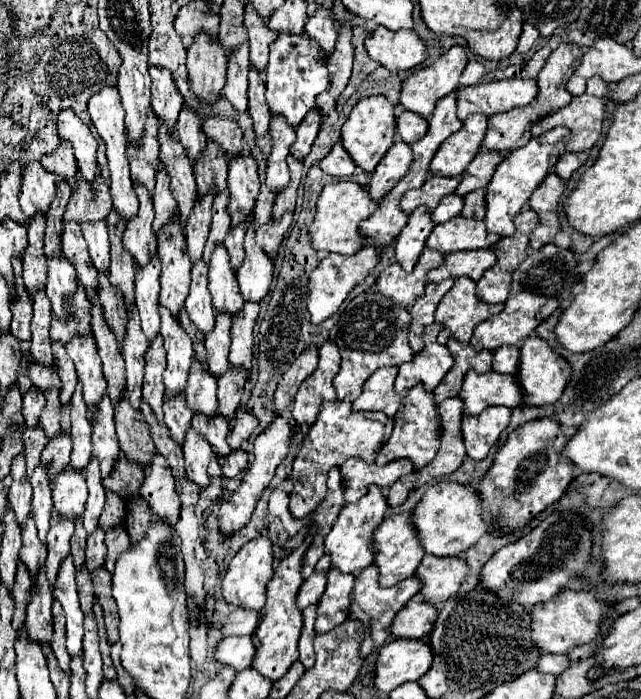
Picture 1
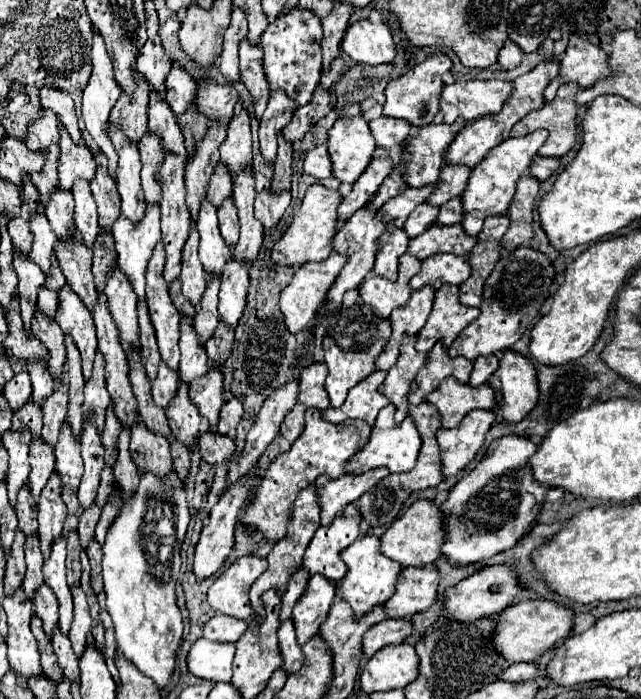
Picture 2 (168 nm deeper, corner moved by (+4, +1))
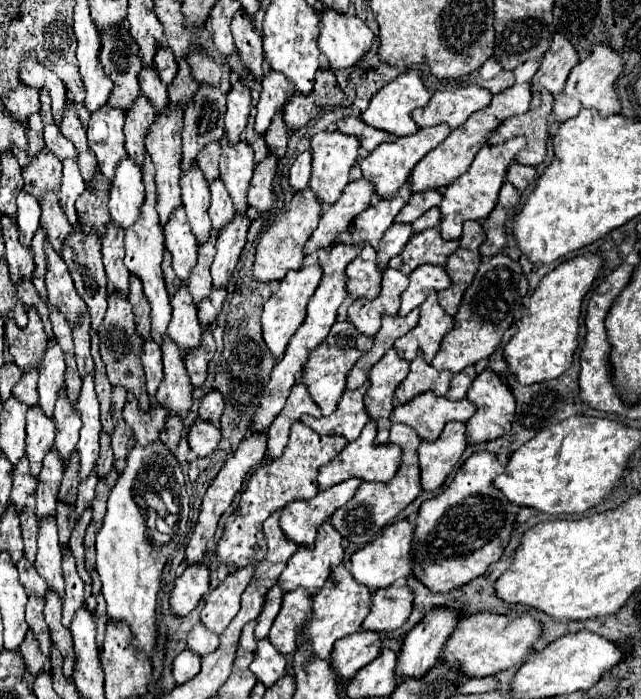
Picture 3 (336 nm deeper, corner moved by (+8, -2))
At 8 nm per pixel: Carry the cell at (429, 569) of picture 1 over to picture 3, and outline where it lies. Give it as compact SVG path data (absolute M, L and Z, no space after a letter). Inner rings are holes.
M390 585L374 591L370 613L362 621L362 629L384 633L402 627L412 611L412 599L414 595L406 585Z

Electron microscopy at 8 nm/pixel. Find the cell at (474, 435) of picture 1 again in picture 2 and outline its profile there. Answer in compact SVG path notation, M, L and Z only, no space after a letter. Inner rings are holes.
M474 410L468 412L466 418L456 428L438 430L436 438L442 448L444 476L456 476L466 464L474 460L492 424L494 424L494 410Z

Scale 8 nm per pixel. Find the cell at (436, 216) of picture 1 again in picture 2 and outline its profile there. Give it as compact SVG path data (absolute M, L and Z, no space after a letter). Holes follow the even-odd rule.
M424 202L422 206L418 206L418 210L414 210L414 214L410 214L410 218L408 218L406 224L404 224L406 234L408 234L410 238L422 234L430 224L436 222L438 212L440 212L440 208L438 208L438 206L430 206L428 202Z

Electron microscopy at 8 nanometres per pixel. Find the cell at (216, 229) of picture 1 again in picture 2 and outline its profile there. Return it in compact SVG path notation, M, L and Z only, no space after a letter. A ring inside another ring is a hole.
M218 164L214 170L214 176L210 180L210 188L208 188L208 202L212 202L212 206L220 206L226 198L230 198L232 194L232 178L226 170L226 166Z

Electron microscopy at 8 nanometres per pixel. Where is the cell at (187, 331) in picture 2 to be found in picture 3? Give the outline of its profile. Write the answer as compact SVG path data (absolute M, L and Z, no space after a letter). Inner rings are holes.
M182 281L178 293L172 297L172 319L168 325L170 337L176 341L176 345L184 351L190 351L198 347L202 327L198 321L198 309L194 305L194 299L190 297L188 285Z

